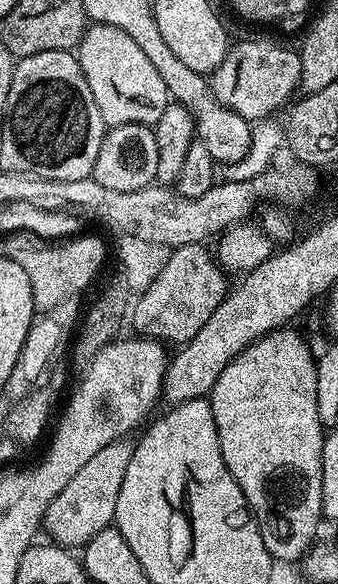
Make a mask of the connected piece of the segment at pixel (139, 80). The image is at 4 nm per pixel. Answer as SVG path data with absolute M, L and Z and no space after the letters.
M89 24L80 39L78 56L82 75L86 75L86 83L90 83L90 95L94 95L94 103L98 103L105 126L154 127L158 119L162 119L162 111L170 104L166 83L162 83L158 70L126 31L109 25Z

